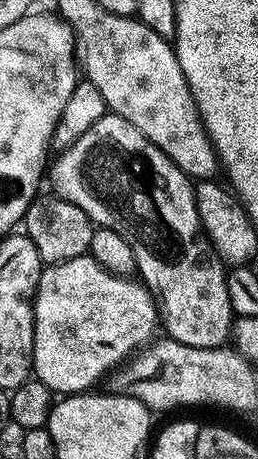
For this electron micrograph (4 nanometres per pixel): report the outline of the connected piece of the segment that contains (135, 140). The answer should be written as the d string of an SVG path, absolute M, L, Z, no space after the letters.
M116 114L96 115L91 120L91 125L83 134L81 134L73 143L64 147L59 153L60 156L54 157L53 163L49 168L49 184L53 187L54 195L73 202L73 206L81 206L81 210L85 210L85 214L91 219L92 224L100 228L108 228L117 234L121 234L129 242L129 246L135 255L135 266L137 276L145 285L148 292L151 293L161 317L162 326L168 336L176 339L185 346L201 347L201 348L222 348L228 343L230 332L233 328L233 313L231 311L231 303L229 302L229 290L227 289L228 269L222 260L213 250L213 246L209 242L209 238L203 232L203 223L199 220L197 214L197 202L195 201L195 184L190 176L182 171L163 152L147 137L137 126L133 125L123 116Z

